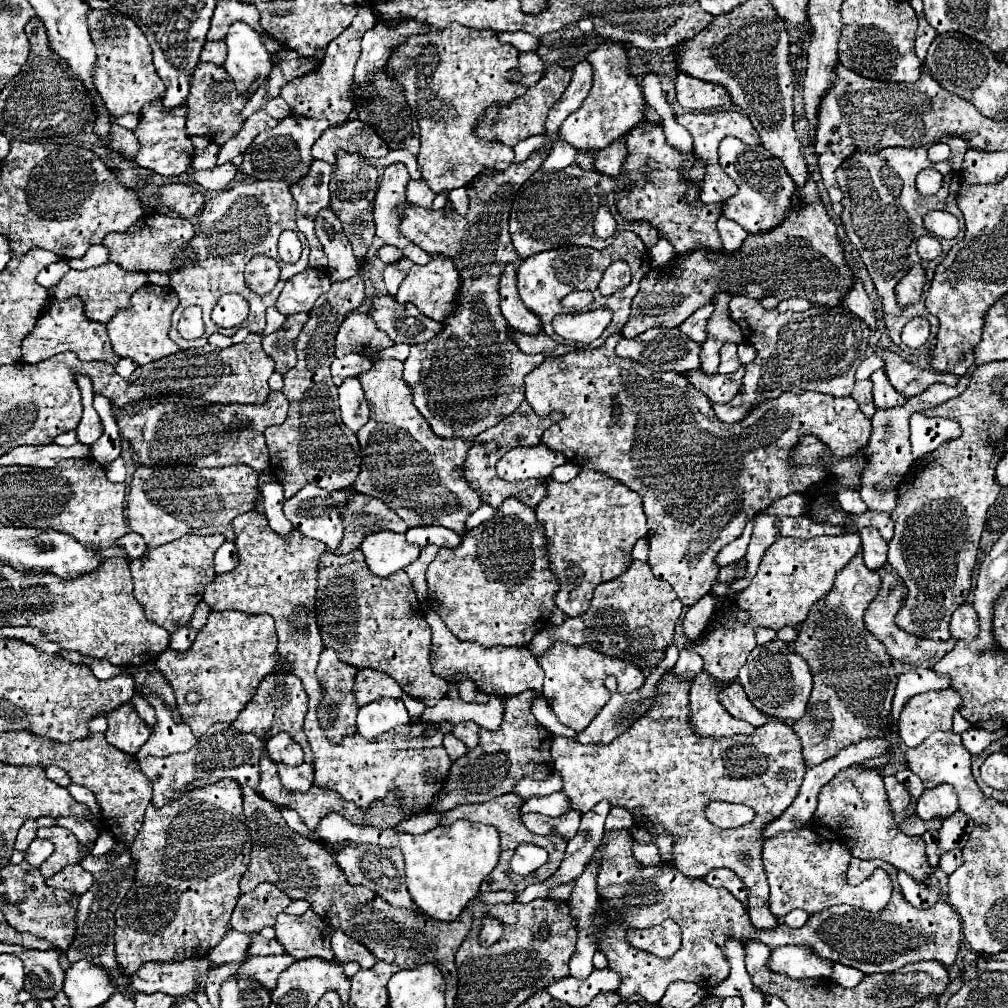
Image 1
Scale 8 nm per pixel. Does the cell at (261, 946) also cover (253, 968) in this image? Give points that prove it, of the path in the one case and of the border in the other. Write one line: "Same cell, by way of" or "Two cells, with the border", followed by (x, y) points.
Two cells, with the border (248, 957), (263, 957), (270, 955), (281, 955), (285, 953)

